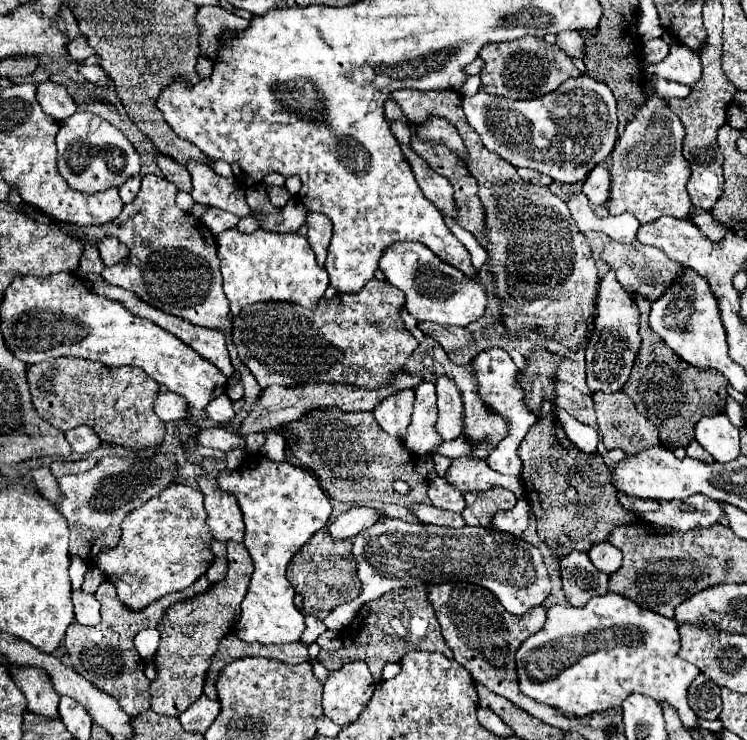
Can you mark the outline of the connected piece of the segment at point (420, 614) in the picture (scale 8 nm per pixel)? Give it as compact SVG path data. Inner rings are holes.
M426 586L416 588L404 588L404 590L392 590L384 598L372 600L360 608L356 618L340 632L340 638L344 638L344 646L336 650L336 654L328 654L322 650L318 654L320 662L328 670L340 668L346 662L366 662L376 682L382 680L382 668L388 662L400 662L400 658L408 650L428 650L428 652L442 652L448 658L452 658L452 650L442 638L440 624L436 620L436 614L432 610L432 604L428 602Z

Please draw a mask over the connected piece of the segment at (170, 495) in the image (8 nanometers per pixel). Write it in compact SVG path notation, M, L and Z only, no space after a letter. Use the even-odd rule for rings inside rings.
M170 484L144 506L132 510L122 524L122 538L116 548L104 550L98 568L114 582L120 600L132 610L142 610L168 592L188 588L212 564L206 526L204 494L188 484Z

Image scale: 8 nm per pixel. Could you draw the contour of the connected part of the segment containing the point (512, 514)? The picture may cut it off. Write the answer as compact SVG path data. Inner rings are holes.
M522 498L522 500L518 500L518 504L516 504L510 512L500 512L500 514L496 514L492 528L500 530L500 532L516 534L516 536L522 538L522 532L526 530L528 522L530 522L530 518L528 518L528 510L530 510L528 500Z

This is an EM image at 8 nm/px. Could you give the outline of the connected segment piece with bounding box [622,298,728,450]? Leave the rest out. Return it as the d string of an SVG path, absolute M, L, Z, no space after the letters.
M642 298L634 300L640 308L642 346L636 356L632 374L622 390L634 400L640 414L644 414L658 428L662 446L670 450L676 450L680 446L686 448L692 440L692 430L700 418L724 412L728 398L728 380L716 370L696 370L694 366L688 366L684 360L676 358L676 354L668 352L664 342L660 342L660 338L650 330L646 322L650 314L650 302L644 302Z

